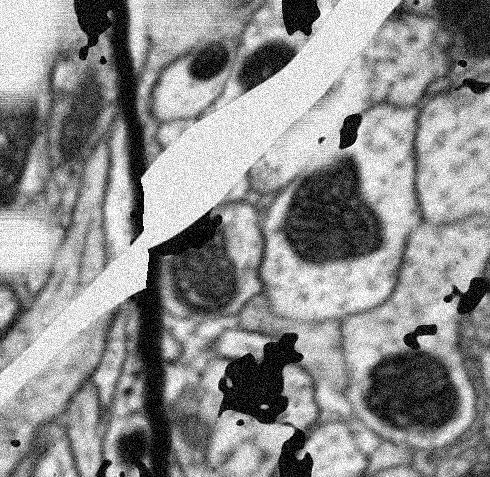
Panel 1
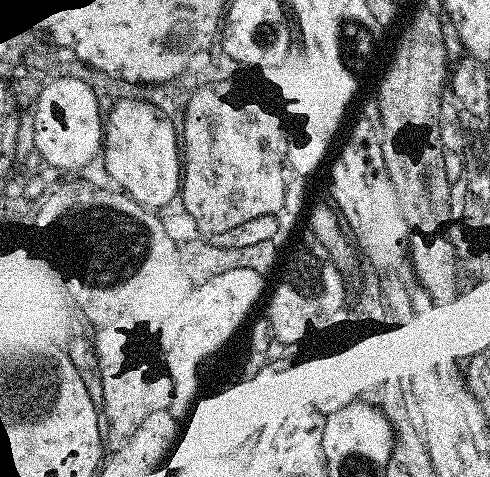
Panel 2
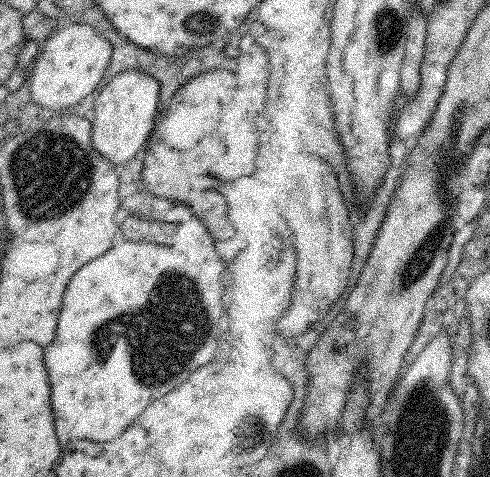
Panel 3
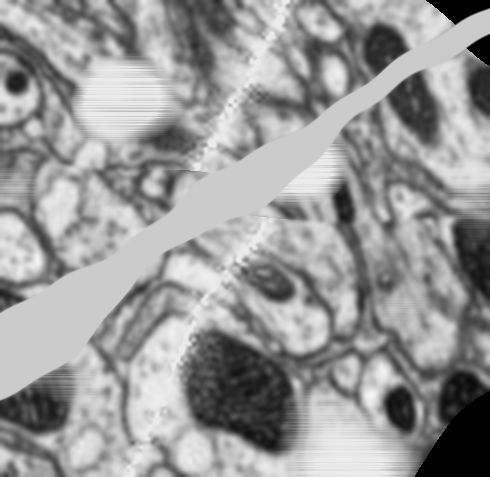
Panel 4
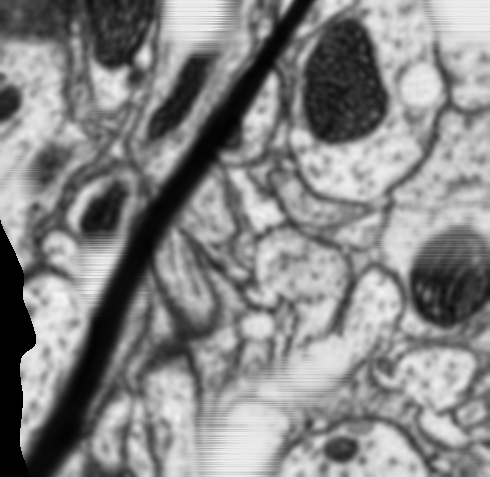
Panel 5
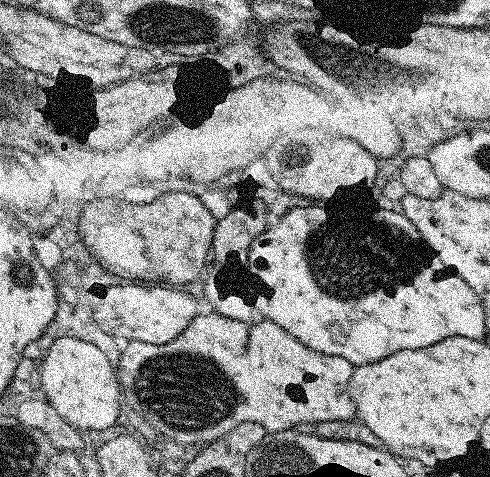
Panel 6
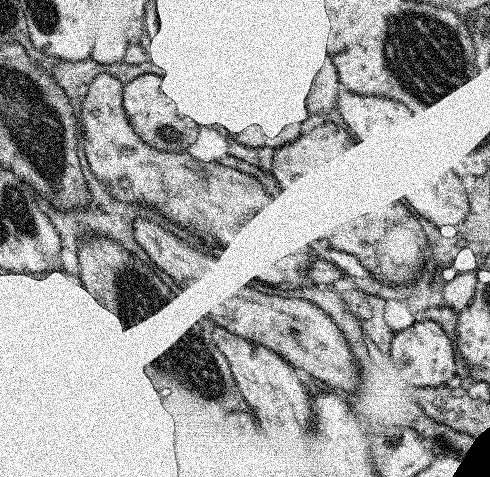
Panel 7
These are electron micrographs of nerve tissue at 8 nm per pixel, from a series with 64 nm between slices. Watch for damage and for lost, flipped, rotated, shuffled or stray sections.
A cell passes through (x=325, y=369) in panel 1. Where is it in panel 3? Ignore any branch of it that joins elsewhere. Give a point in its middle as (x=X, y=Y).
(x=209, y=206)

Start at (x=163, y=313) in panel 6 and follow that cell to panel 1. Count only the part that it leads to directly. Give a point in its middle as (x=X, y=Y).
(x=329, y=463)

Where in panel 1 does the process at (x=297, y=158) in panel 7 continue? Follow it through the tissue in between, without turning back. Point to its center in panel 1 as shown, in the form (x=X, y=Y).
(x=232, y=436)

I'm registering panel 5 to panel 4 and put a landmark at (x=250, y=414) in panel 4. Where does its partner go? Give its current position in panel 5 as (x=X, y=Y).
(x=351, y=72)

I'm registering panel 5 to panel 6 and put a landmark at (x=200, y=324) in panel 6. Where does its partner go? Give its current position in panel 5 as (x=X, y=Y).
(x=393, y=255)

